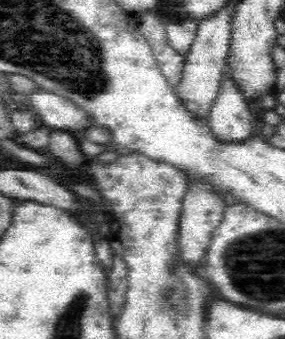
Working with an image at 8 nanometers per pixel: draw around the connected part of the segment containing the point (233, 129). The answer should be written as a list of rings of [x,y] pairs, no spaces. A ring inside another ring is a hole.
[[[221,84],[219,96],[208,114],[209,133],[219,145],[234,147],[254,137],[250,108],[244,104],[244,98],[240,92],[236,92],[236,88],[232,88],[232,84]]]

